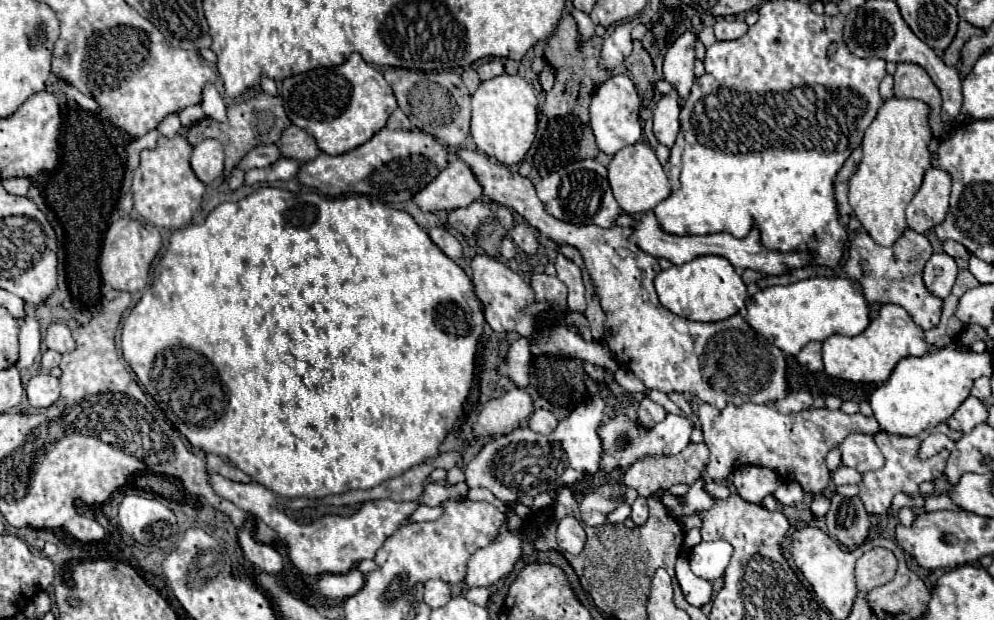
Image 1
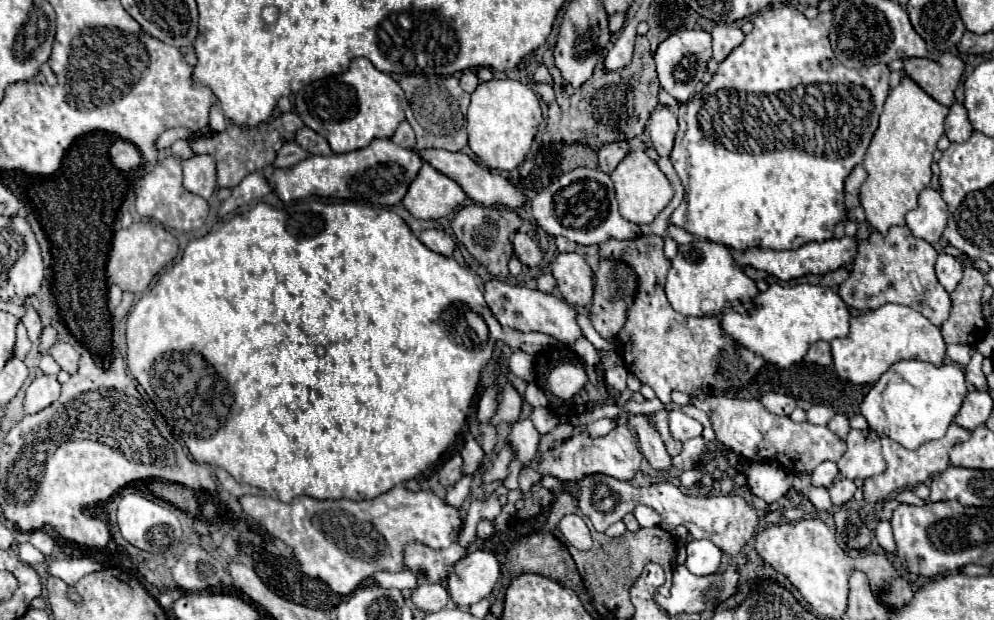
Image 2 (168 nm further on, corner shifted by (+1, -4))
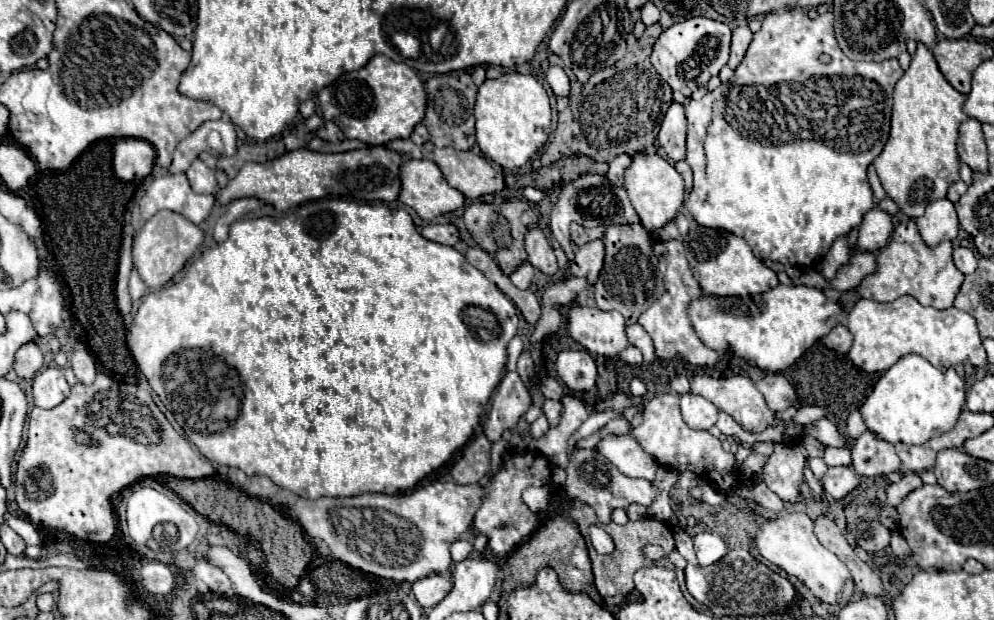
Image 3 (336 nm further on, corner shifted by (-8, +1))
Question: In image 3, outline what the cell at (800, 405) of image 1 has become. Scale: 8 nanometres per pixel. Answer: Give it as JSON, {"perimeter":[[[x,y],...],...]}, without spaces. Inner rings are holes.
{"perimeter":[[[765,374],[759,382],[757,382],[759,392],[763,394],[767,406],[771,410],[785,410],[795,402],[795,388],[791,386],[791,382],[781,376],[781,374]]]}

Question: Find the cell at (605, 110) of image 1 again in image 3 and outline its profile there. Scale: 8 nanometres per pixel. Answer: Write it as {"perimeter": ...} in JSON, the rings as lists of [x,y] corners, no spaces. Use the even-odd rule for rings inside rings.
{"perimeter":[[[627,154],[617,156],[613,162],[609,162],[609,170],[607,170],[607,180],[611,180],[611,184],[615,186],[623,186],[623,172],[631,166],[631,158]]]}

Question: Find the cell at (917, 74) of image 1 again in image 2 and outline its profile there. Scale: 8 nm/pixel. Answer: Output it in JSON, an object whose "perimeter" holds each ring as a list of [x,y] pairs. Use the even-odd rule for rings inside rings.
{"perimeter":[[[952,53],[940,55],[938,61],[932,59],[906,59],[902,75],[910,77],[922,91],[926,91],[934,101],[950,107],[954,103],[954,89],[964,73],[964,63]]]}

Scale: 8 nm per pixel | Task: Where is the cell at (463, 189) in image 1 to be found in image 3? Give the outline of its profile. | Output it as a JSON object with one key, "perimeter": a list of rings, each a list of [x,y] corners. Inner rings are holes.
{"perimeter":[[[405,160],[399,168],[399,178],[401,178],[401,192],[399,192],[399,202],[403,202],[405,206],[411,206],[419,218],[423,222],[431,222],[435,216],[441,216],[441,214],[447,214],[447,212],[453,212],[457,208],[463,206],[465,202],[465,196],[451,188],[447,184],[447,180],[443,178],[439,166],[435,162],[429,162],[429,160]]]}

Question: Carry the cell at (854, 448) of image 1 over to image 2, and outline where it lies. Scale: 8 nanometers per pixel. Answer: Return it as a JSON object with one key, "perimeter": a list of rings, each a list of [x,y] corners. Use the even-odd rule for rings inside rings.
{"perimeter":[[[850,429],[848,449],[838,461],[838,469],[848,479],[866,479],[880,475],[886,469],[886,461],[880,451],[880,437],[868,429]]]}

